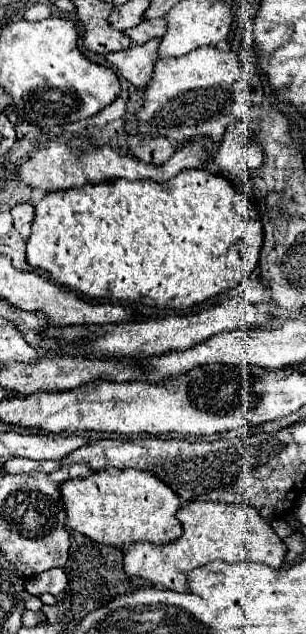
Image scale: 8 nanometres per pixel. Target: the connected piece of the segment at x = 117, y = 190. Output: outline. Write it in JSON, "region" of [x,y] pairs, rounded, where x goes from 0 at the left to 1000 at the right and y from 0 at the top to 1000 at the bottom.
{"region":[[[605,267],[526,289],[487,282],[376,282],[154,304],[114,323],[114,345],[88,377],[88,415],[284,468],[428,475],[448,487],[461,478],[480,486],[578,491],[650,481],[781,450],[840,421],[853,386],[859,358],[846,345],[820,342],[801,308],[768,301],[735,279],[670,267]]]}

